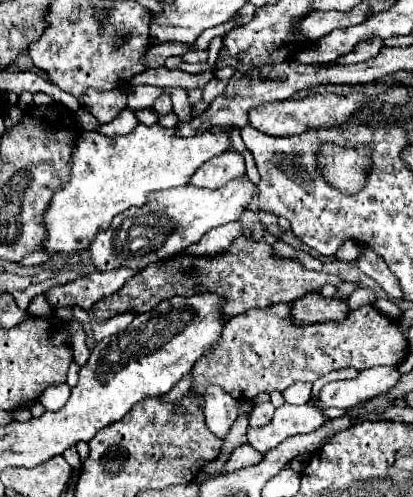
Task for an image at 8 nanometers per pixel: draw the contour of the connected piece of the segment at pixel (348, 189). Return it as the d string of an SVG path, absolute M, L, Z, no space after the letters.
M326 143L320 145L316 163L326 183L346 195L356 195L366 185L366 173L372 167L372 149L366 145L344 149Z

